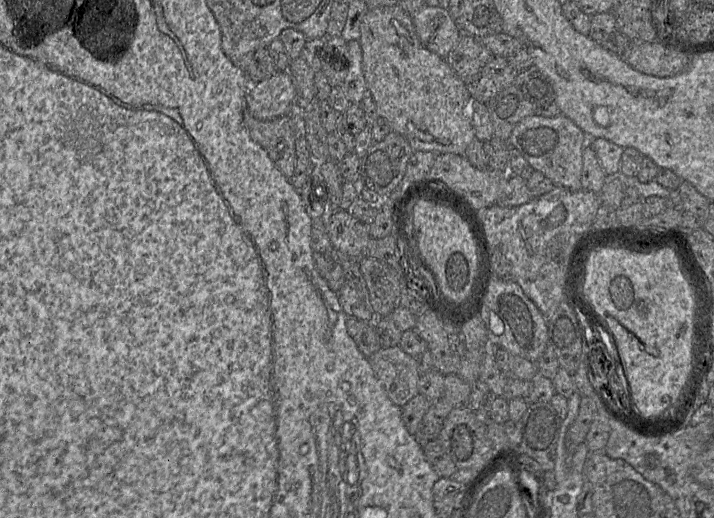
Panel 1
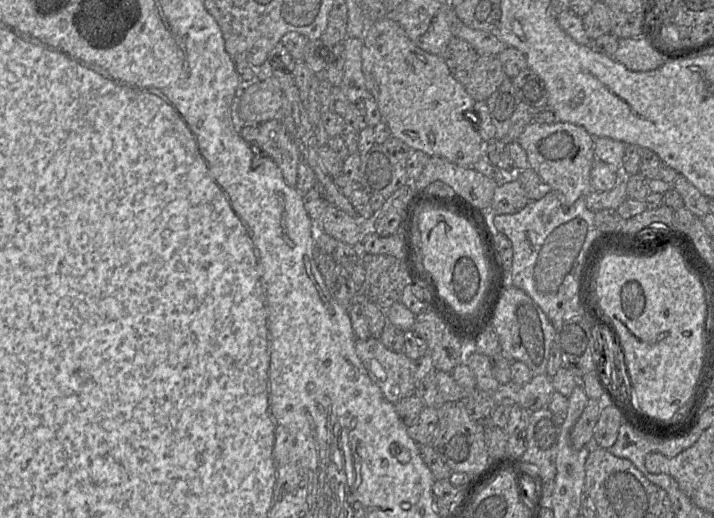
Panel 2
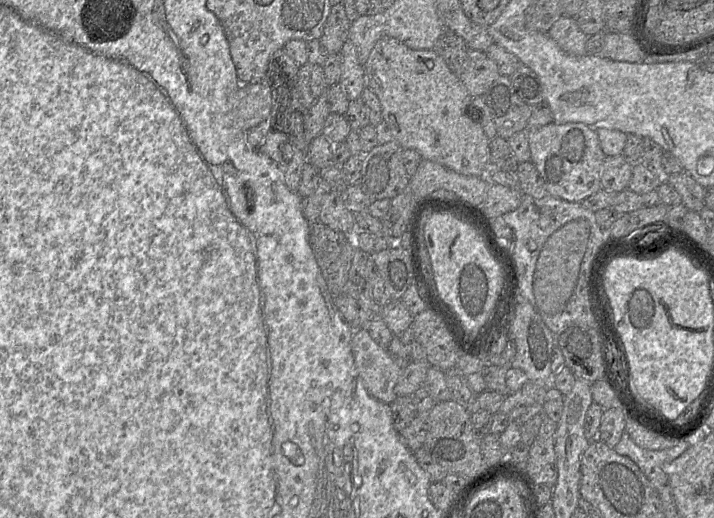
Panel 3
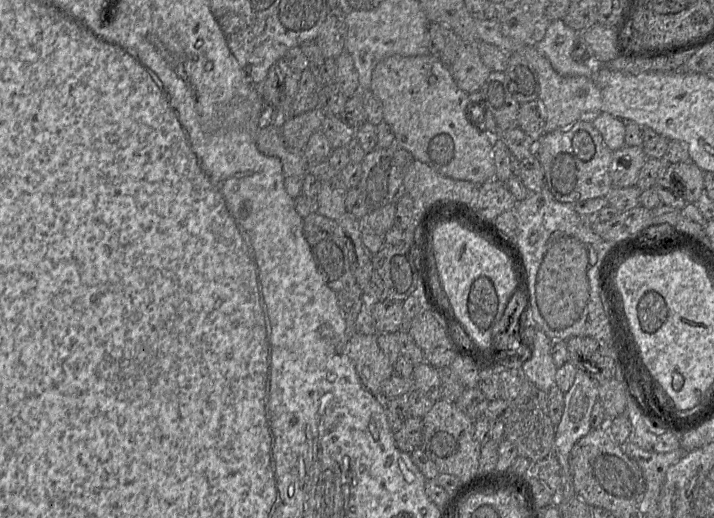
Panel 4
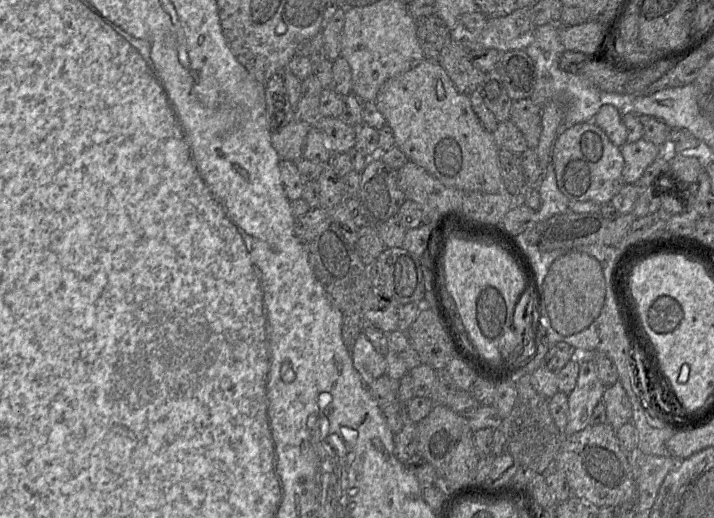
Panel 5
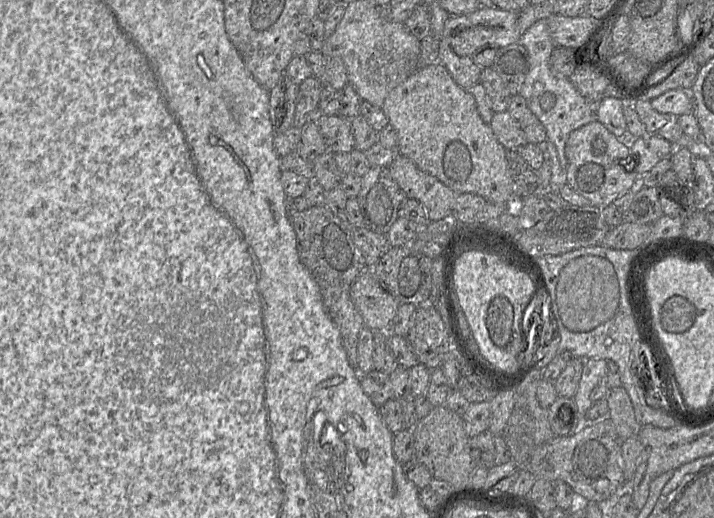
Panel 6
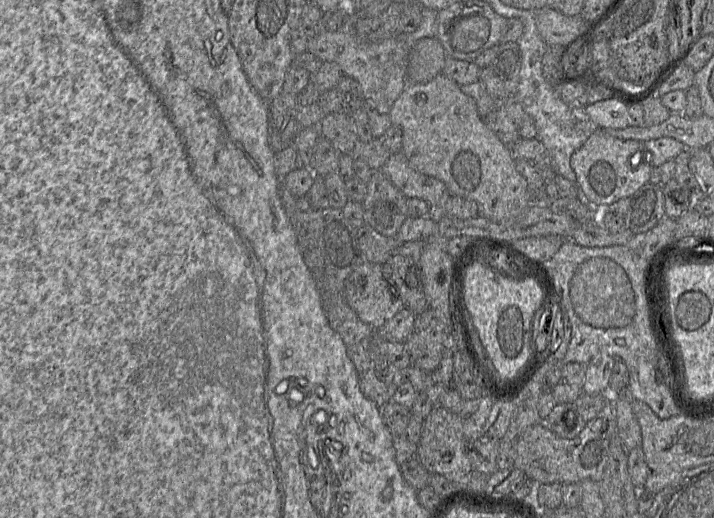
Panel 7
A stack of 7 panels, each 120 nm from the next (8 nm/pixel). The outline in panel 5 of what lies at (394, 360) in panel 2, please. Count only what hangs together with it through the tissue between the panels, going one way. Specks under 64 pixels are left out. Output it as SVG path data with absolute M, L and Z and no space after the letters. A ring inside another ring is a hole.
M360 333L351 348L352 362L364 383L368 386L386 374L385 357L379 354L368 338Z

